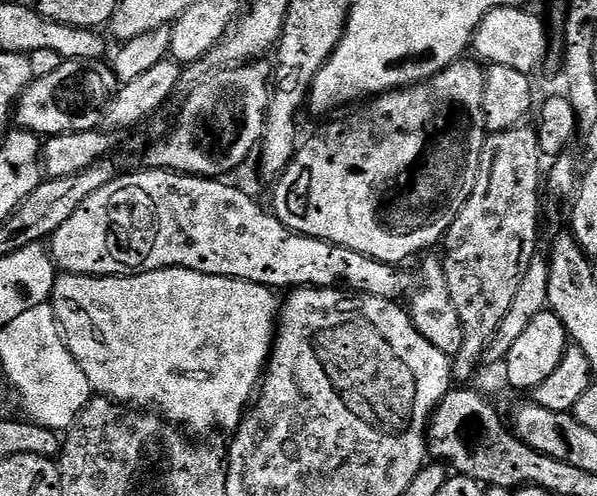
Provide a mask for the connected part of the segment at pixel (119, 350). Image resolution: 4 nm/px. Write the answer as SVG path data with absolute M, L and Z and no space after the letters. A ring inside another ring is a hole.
M162 268L143 272L139 276L78 276L72 272L65 272L56 275L49 303L68 350L81 366L81 370L85 370L85 378L89 378L92 393L113 400L117 404L134 406L140 410L154 410L164 420L182 426L188 433L211 432L214 428L224 428L227 434L231 434L238 428L239 421L248 411L265 375L281 307L280 301L278 299L275 301L275 296L276 293L266 288L264 284L254 284L248 280L210 276L188 268Z

